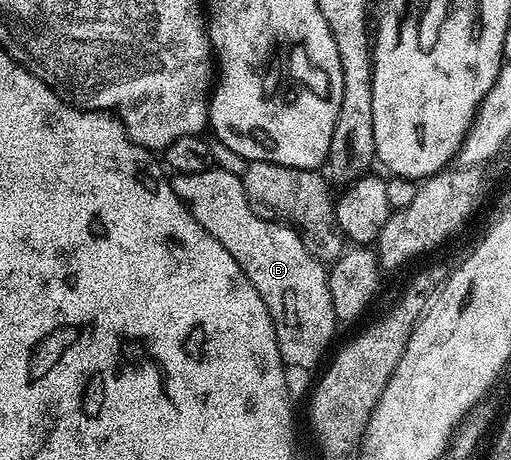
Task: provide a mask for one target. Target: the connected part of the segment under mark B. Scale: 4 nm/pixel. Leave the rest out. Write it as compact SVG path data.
M210 169L194 175L174 174L171 182L175 193L189 208L195 221L199 221L199 225L203 225L203 229L207 229L207 233L211 233L211 237L215 237L215 241L219 241L219 245L223 245L223 249L227 249L227 253L235 257L242 275L249 278L251 285L255 285L259 297L263 297L263 305L267 313L271 313L281 360L290 367L316 368L316 363L321 358L322 360L326 358L325 350L328 349L337 327L339 328L337 314L331 305L326 264L316 259L305 248L303 241L299 241L292 227L272 223L254 213L245 196L240 175L232 175L220 169Z

